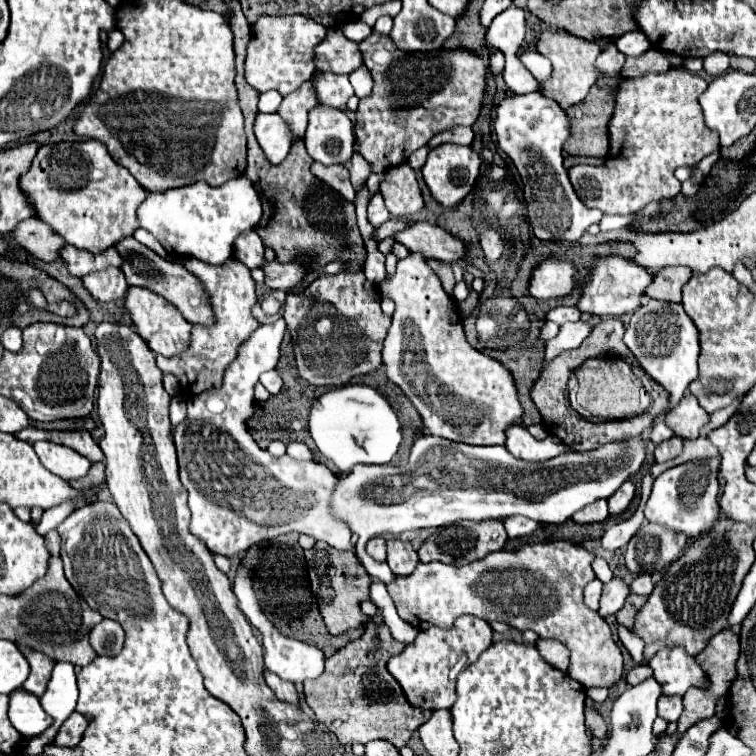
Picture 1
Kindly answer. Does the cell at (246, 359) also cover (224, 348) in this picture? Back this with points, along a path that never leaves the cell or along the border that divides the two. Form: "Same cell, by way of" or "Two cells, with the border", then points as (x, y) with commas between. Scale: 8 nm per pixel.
Two cells, with the border (187, 400), (197, 397), (199, 394), (221, 388), (225, 372), (236, 361), (241, 346), (262, 325)

